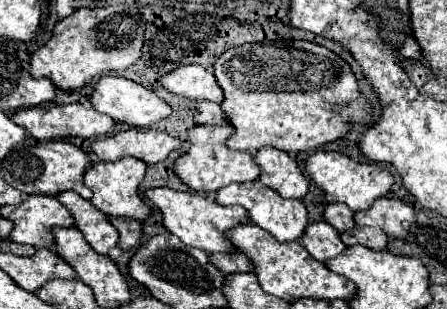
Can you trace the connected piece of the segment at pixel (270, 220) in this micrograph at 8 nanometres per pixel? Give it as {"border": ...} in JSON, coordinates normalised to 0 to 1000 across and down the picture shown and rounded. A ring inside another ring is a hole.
{"border":[[[559,586],[559,592],[519,592],[510,605],[497,605],[488,618],[488,644],[492,663],[541,663],[559,709],[582,728],[586,741],[604,748],[622,780],[667,780],[671,761],[680,761],[685,735],[689,735],[689,676],[676,650],[658,650],[658,644],[631,644],[613,612],[577,592],[577,586]]]}

